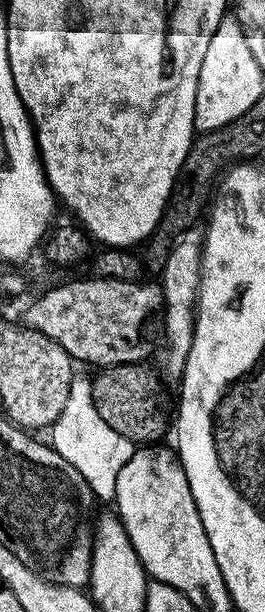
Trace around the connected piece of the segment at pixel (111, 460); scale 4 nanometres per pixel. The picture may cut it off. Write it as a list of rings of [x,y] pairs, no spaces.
[[[72,379],[65,410],[61,410],[61,414],[51,425],[49,435],[49,443],[55,452],[61,454],[65,462],[72,464],[87,479],[96,501],[114,501],[117,474],[121,474],[121,466],[125,466],[125,462],[129,462],[129,458],[135,453],[136,445],[113,430],[113,426],[109,426],[109,422],[105,422],[101,414],[97,414],[90,379]]]

